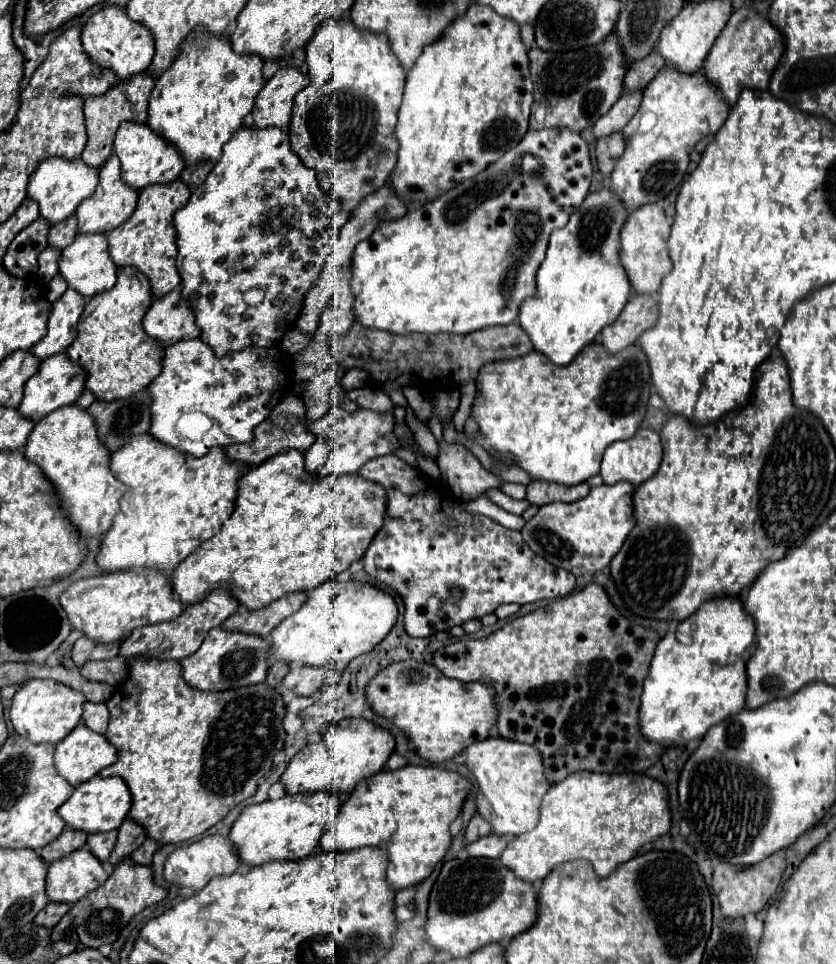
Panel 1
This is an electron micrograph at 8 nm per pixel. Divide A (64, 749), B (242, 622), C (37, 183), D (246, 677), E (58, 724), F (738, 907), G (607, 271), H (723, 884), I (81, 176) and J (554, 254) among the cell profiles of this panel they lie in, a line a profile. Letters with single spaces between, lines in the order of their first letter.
A
B
C I
D
E
F H
G J

